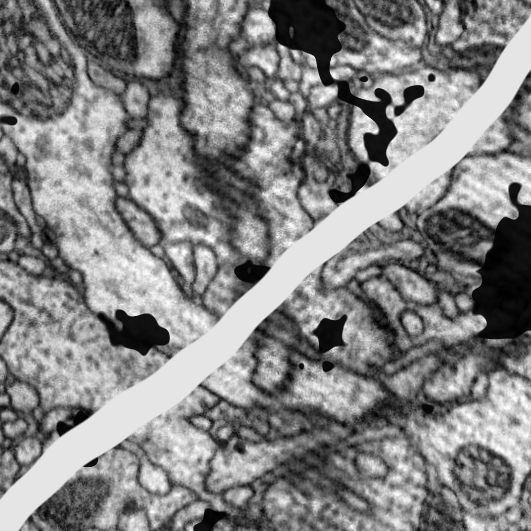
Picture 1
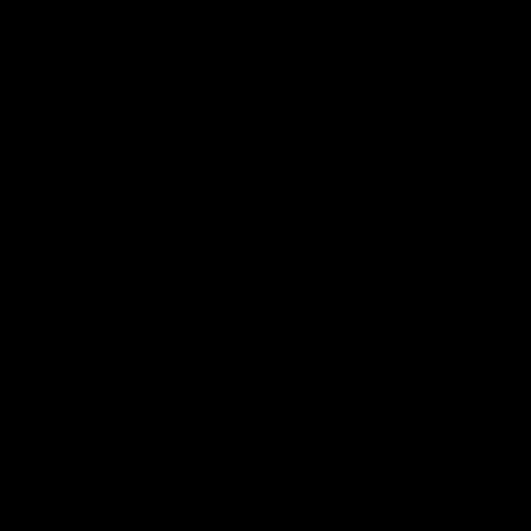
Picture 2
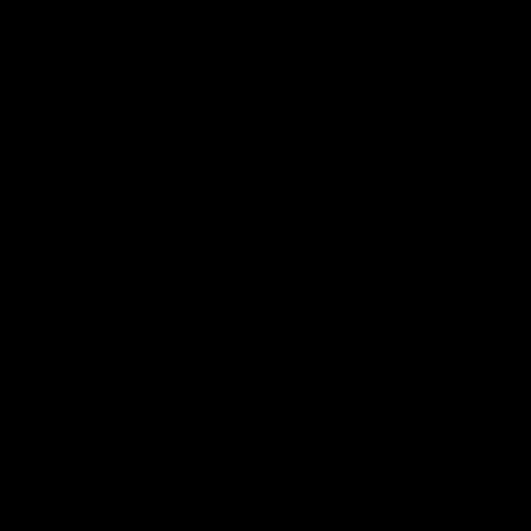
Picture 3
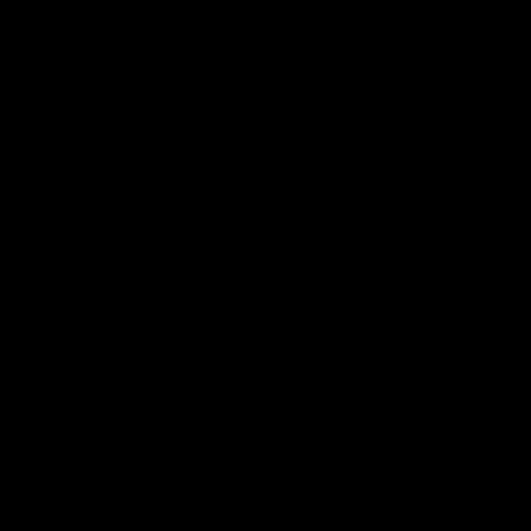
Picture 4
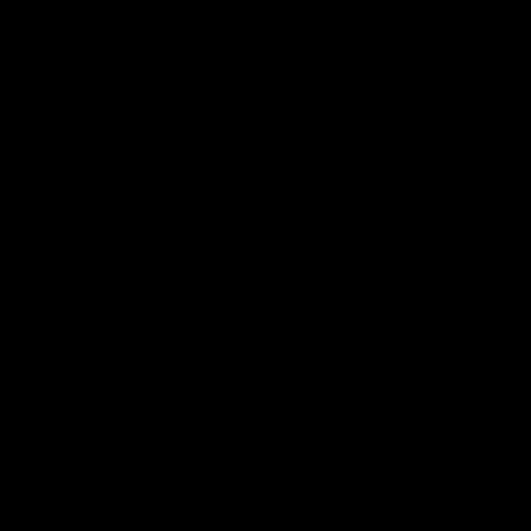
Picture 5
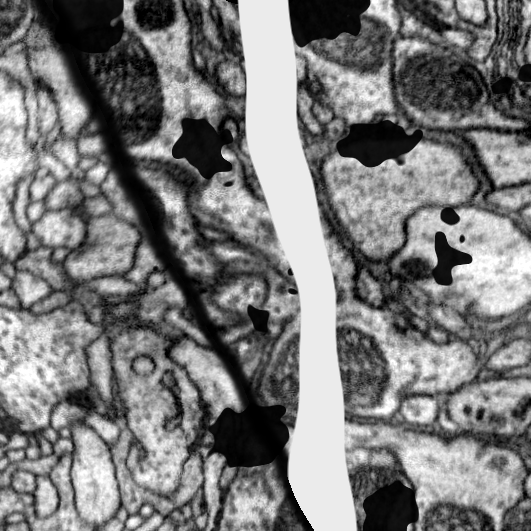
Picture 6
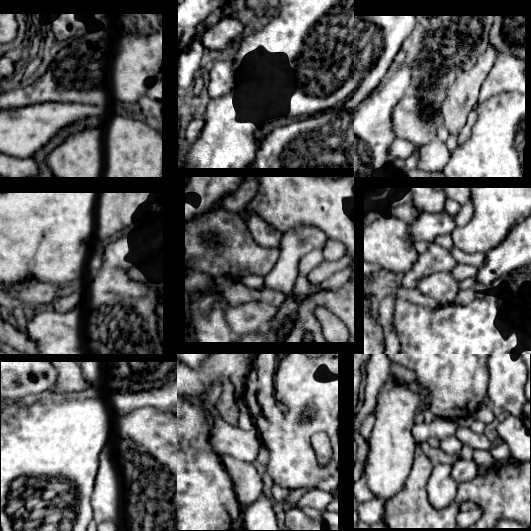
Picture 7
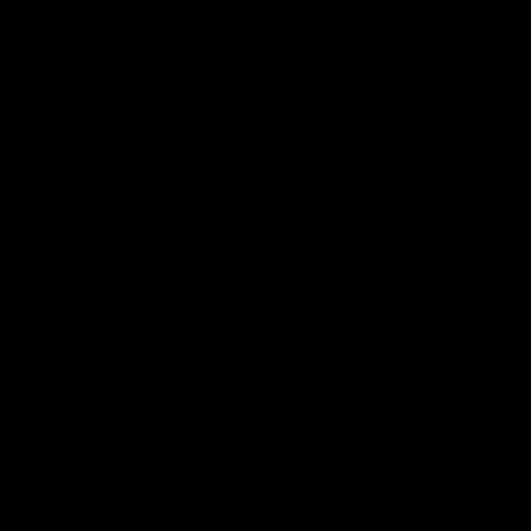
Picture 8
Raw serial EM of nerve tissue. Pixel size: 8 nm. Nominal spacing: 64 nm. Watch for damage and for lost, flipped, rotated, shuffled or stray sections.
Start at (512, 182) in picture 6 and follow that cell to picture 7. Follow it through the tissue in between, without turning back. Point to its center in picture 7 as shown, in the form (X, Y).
(21, 133)

